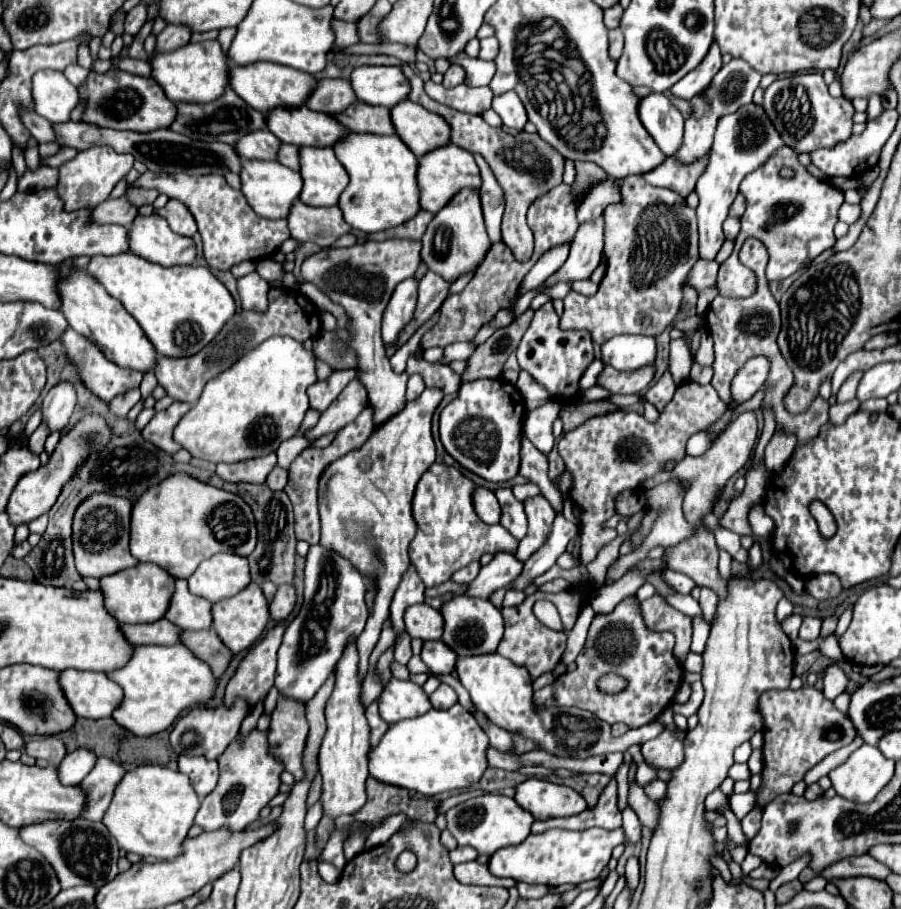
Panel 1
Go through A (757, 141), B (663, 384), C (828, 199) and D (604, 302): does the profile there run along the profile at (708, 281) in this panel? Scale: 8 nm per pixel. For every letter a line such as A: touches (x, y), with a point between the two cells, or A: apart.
A: touches (707, 259)
B: apart
C: touches (715, 282)
D: touches (690, 271)

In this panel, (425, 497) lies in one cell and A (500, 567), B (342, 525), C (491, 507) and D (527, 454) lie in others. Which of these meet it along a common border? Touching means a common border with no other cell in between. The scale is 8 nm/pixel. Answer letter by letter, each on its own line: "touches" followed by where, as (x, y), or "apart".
A: touches (504, 552)
B: touches (412, 512)
C: touches (478, 514)
D: apart

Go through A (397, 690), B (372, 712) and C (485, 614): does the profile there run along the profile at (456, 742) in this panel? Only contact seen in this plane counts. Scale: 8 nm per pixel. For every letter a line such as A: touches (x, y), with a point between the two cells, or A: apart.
A: touches (411, 718)
B: touches (380, 738)
C: apart

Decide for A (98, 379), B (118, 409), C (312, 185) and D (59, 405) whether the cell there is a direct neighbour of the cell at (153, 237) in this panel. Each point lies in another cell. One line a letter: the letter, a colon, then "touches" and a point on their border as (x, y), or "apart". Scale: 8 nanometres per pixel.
A: apart
B: apart
C: apart
D: apart

